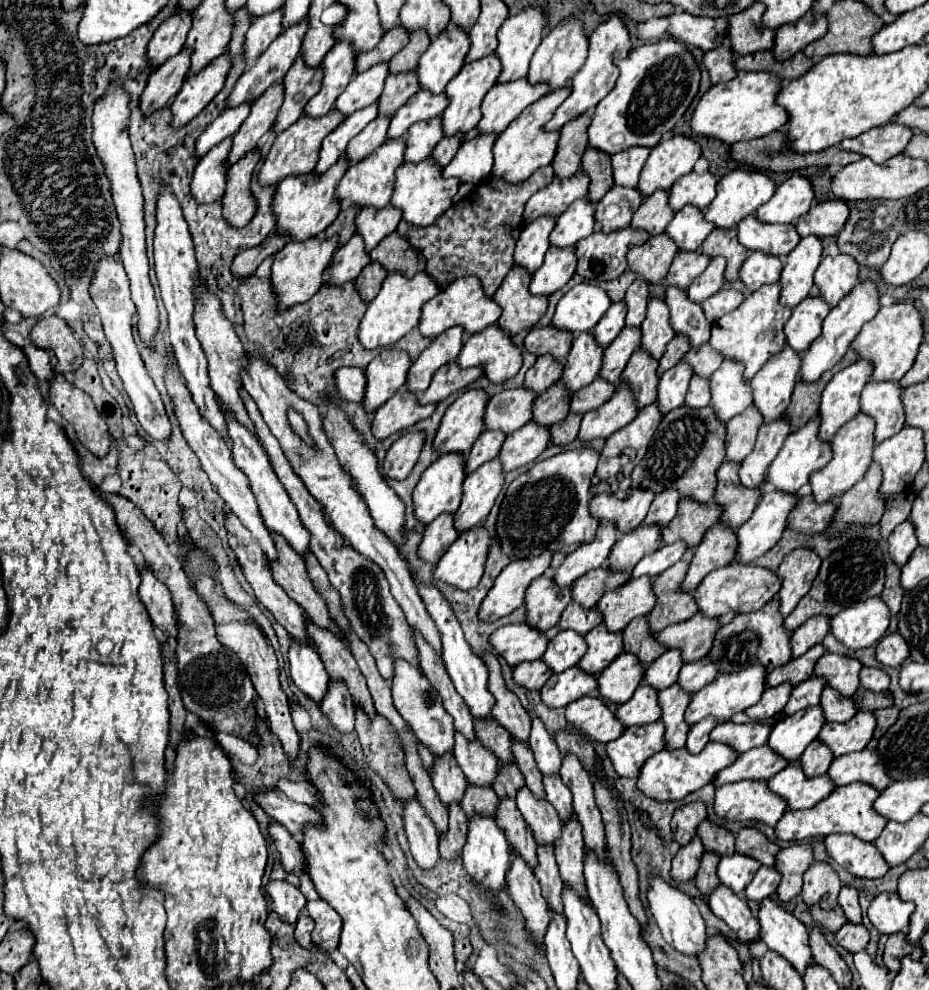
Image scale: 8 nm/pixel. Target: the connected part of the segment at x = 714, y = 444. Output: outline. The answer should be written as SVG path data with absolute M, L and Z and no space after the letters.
M681 406L665 414L645 458L631 474L631 488L663 492L675 488L681 496L691 496L701 504L713 498L717 488L717 468L725 460L725 424L713 416L713 408Z

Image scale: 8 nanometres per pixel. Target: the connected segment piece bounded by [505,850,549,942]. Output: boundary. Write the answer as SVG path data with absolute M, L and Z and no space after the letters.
M511 850L511 854L513 854L513 860L509 866L509 876L505 876L509 896L515 900L517 908L523 912L527 920L527 930L537 938L537 942L543 942L545 928L549 924L549 912L547 912L549 906L541 896L539 880L535 878L529 864L525 864L525 860L517 856L517 852Z

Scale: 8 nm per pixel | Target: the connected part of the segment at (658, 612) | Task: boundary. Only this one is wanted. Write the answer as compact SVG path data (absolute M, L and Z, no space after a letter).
M679 560L663 574L653 578L653 590L657 594L657 604L649 614L649 624L653 632L661 632L671 624L689 620L699 610L693 600L693 594L681 590L687 568L689 562Z

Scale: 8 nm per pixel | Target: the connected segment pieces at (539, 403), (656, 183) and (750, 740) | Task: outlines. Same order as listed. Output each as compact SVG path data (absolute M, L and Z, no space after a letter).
M555 382L533 402L533 420L551 426L569 414L569 402L571 396L565 396L565 388Z
M677 134L661 140L655 148L651 148L651 154L643 166L637 186L639 192L643 196L649 196L659 188L669 190L679 176L693 170L699 156L701 146L687 136Z
M725 722L725 724L717 724L717 728L713 728L711 740L729 744L739 754L743 754L751 748L767 744L771 730L773 730L773 726L761 724L761 722L745 722L745 724Z

